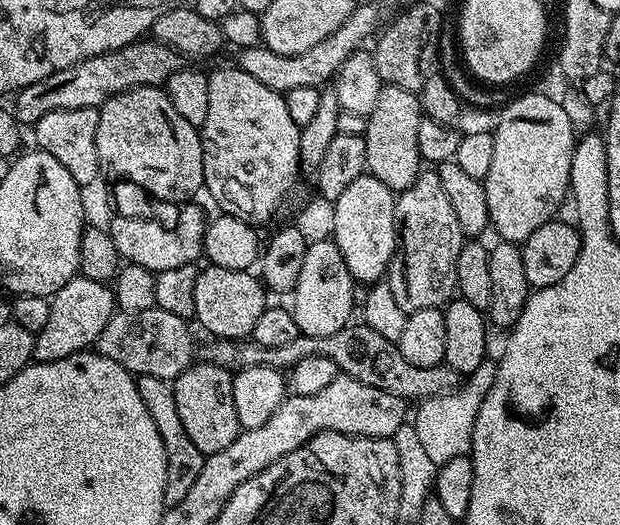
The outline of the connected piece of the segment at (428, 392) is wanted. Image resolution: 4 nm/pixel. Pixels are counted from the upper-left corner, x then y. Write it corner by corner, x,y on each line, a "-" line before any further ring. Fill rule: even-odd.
351,323
327,337
299,336
292,343
281,347
260,347
253,339
239,339
227,341
214,339
206,349
205,360
222,369
237,371
256,367
257,365
270,365
273,369
289,371
294,368
300,359
308,359
308,355
324,355
336,363
339,374
360,379
360,383
368,383
368,387
376,387
380,391
388,391
392,395
402,398
407,403
421,403
430,397
441,393
457,390
460,385
460,375
450,365
445,363
432,367
416,367
416,363
408,363
404,355
398,350
395,342
384,339
372,327
364,323

